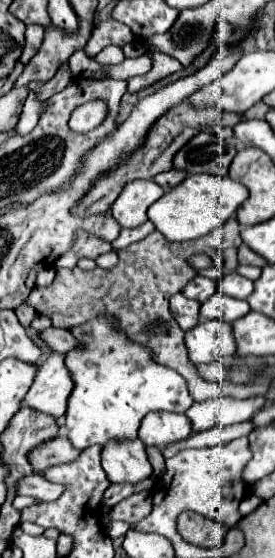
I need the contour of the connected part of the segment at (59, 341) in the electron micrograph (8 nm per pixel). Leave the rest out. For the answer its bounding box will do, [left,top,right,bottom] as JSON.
[35,327,77,353]

